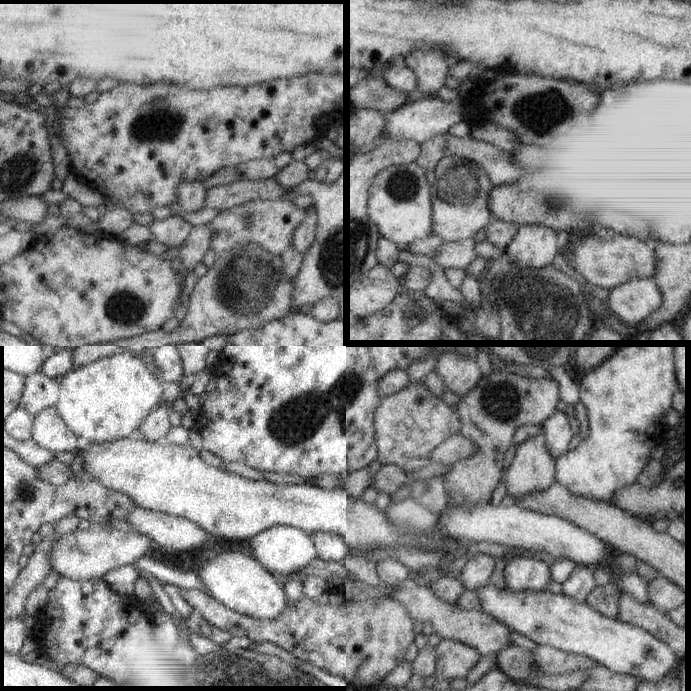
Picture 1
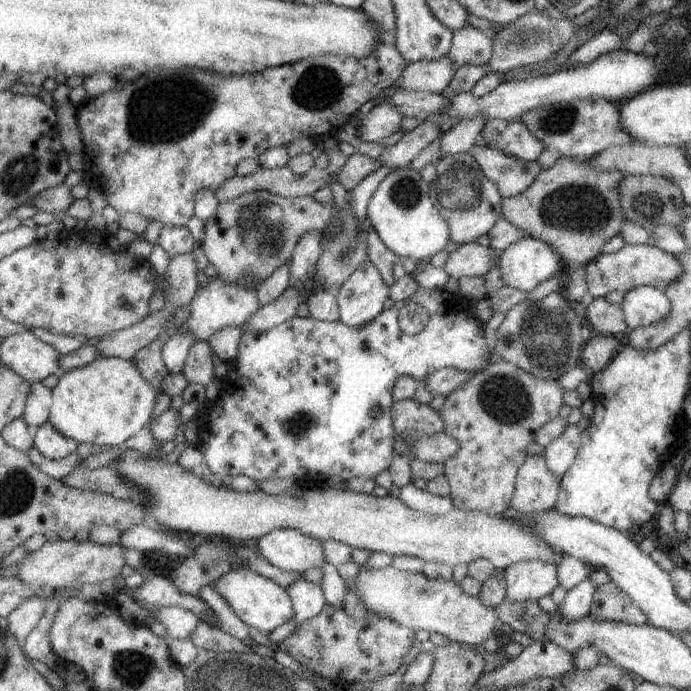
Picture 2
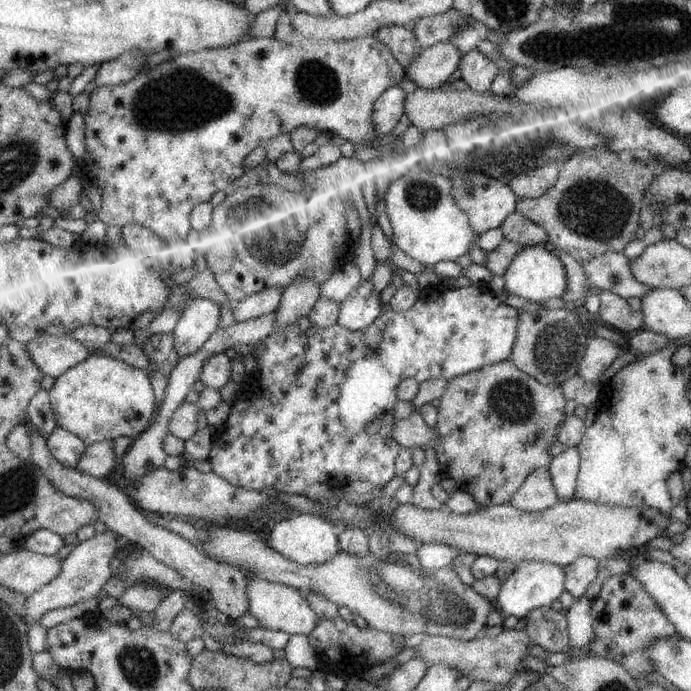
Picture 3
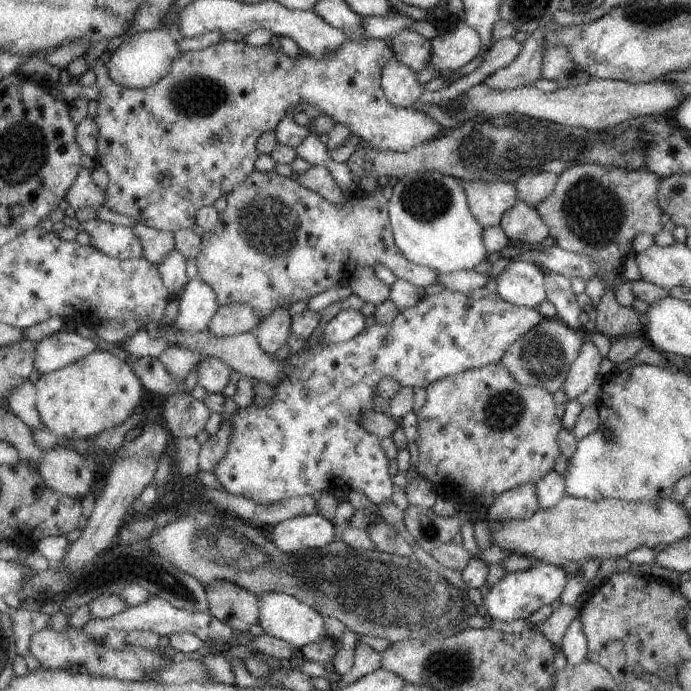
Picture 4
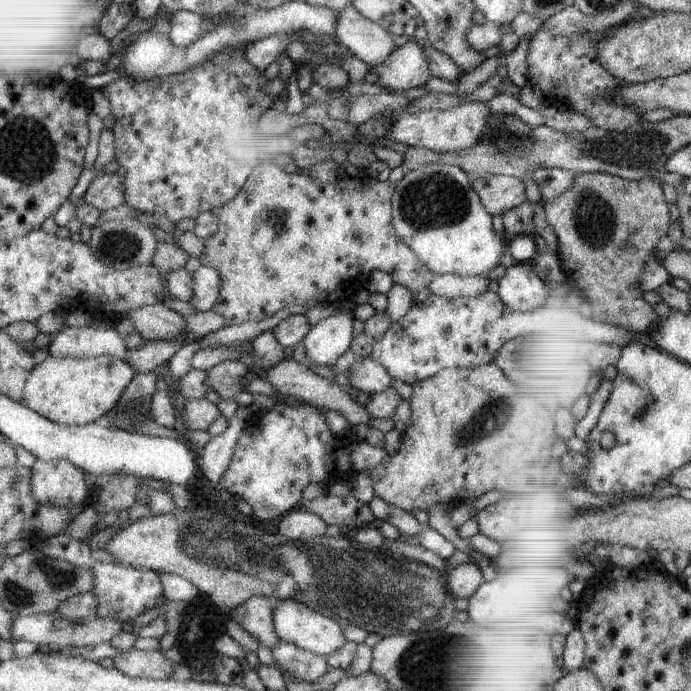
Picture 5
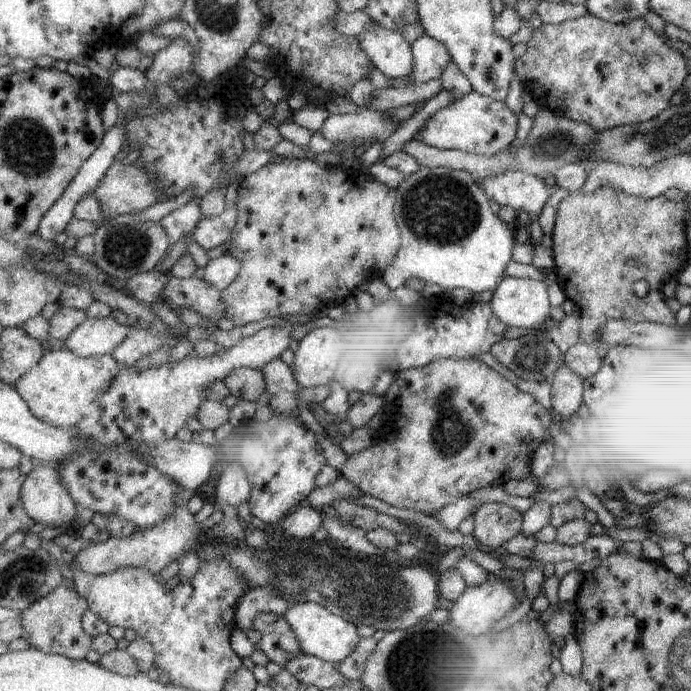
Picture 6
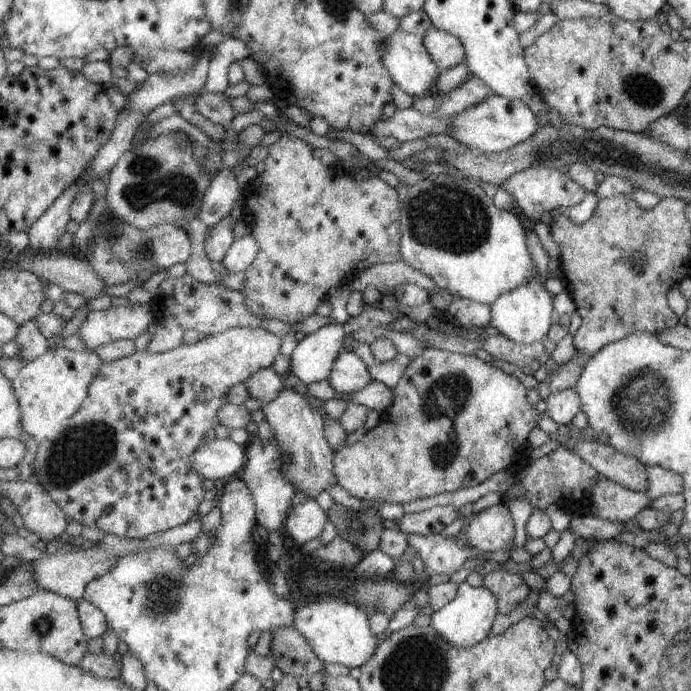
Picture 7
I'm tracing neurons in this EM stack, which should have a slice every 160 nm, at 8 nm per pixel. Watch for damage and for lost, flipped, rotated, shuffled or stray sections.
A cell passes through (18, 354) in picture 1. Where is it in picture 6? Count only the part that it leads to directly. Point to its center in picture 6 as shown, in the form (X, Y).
(96, 336)

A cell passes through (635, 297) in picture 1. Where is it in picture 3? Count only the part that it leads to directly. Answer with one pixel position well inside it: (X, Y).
(664, 310)

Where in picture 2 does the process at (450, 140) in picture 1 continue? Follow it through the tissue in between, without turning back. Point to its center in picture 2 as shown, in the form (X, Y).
(512, 176)

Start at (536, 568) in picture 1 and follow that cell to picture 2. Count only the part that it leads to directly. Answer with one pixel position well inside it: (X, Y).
(527, 581)

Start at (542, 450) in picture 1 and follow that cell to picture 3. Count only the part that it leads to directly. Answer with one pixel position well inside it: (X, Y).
(537, 494)

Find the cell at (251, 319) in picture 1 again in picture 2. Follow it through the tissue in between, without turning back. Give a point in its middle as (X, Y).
(220, 304)

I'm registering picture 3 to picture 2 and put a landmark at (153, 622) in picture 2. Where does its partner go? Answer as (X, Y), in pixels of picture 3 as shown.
(159, 620)

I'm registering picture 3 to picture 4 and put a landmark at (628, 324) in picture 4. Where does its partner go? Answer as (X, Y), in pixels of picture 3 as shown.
(634, 322)

